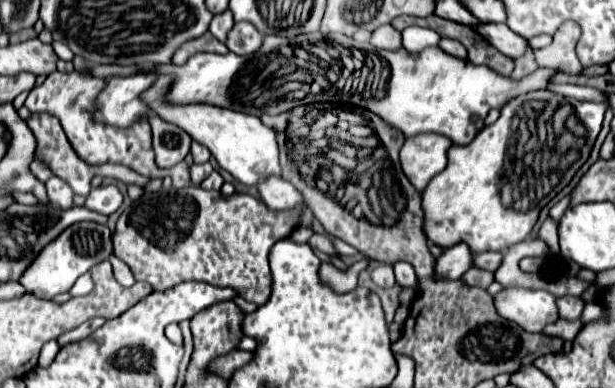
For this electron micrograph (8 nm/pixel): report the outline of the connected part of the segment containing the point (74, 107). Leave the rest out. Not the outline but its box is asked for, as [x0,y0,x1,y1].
[25,73,191,187]

